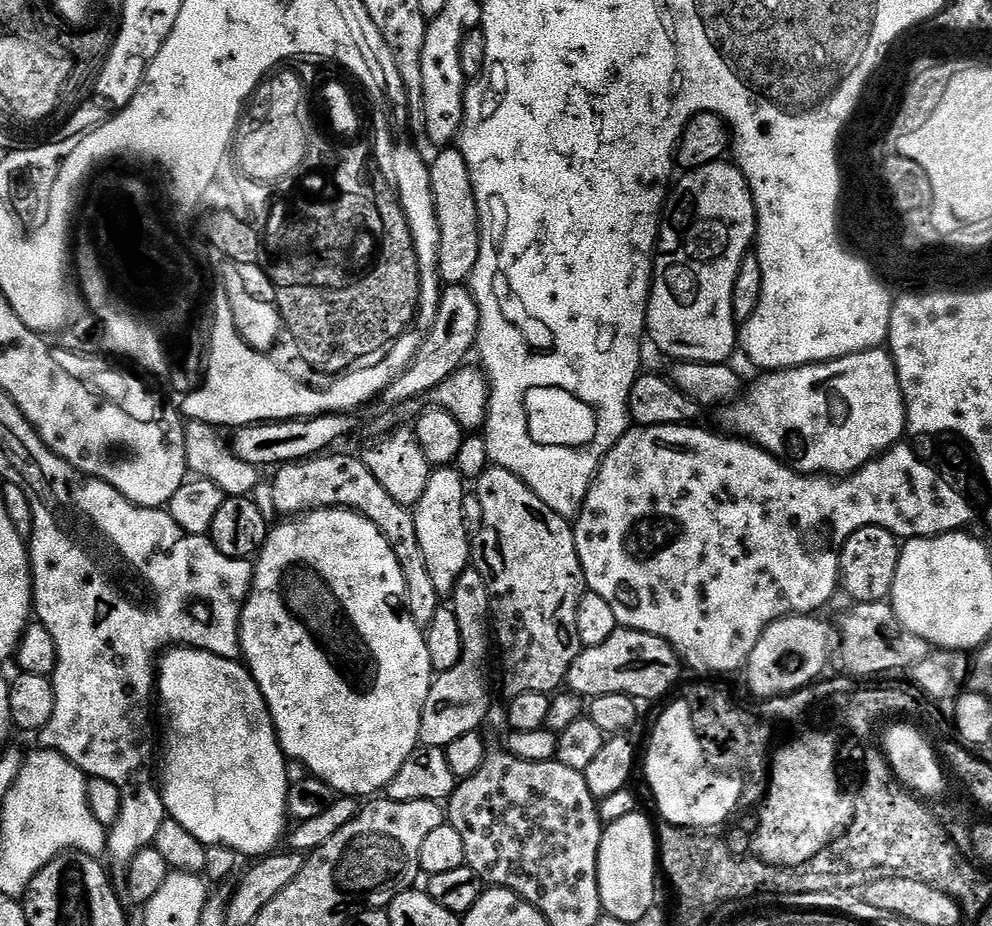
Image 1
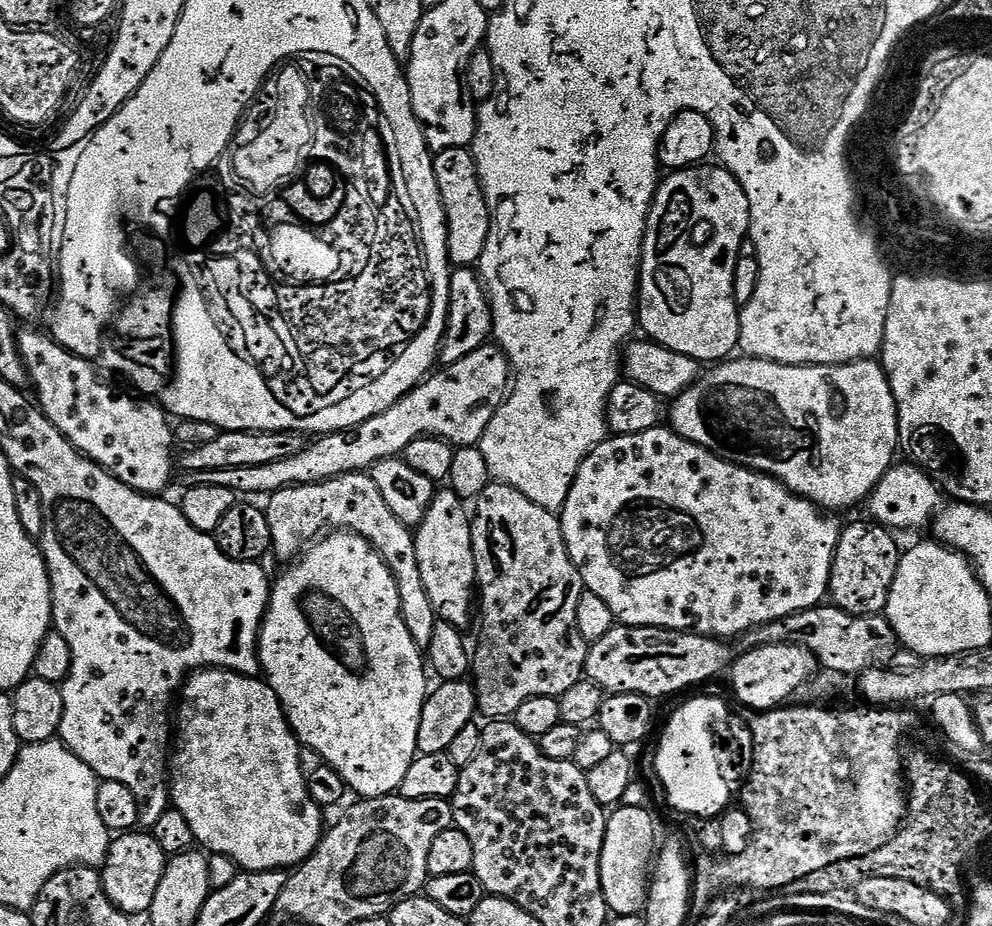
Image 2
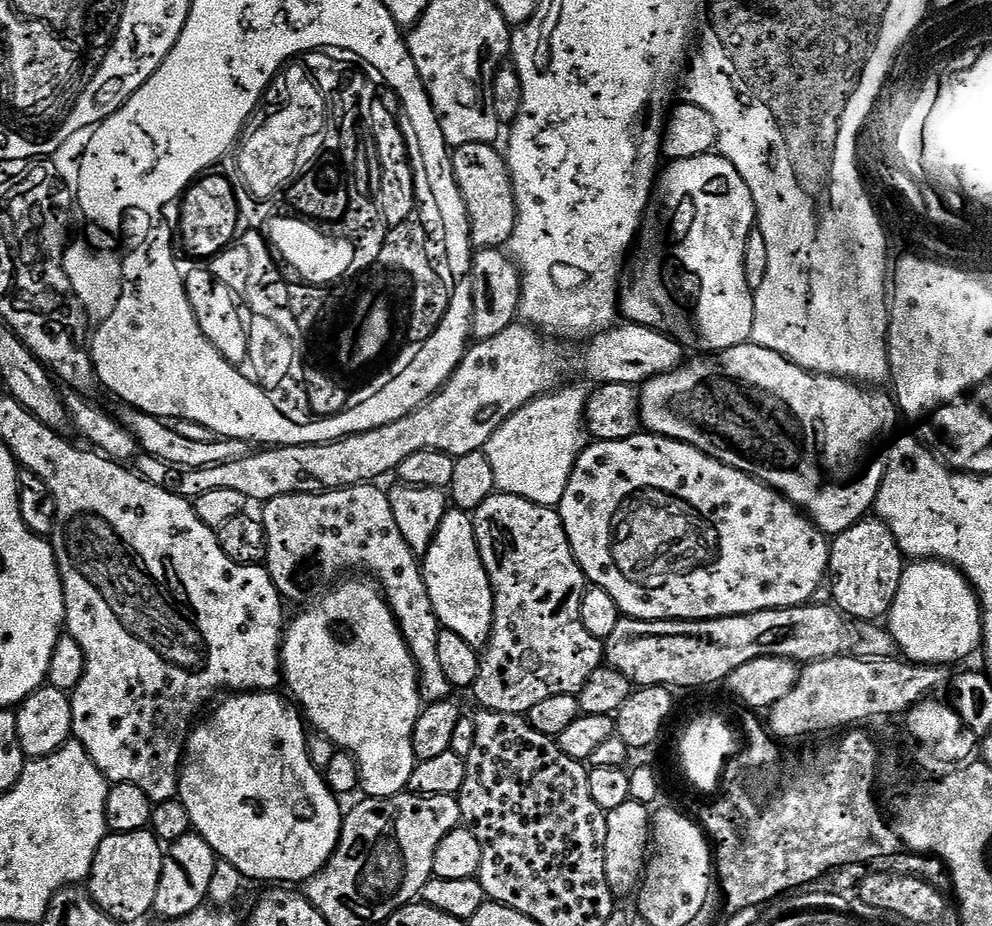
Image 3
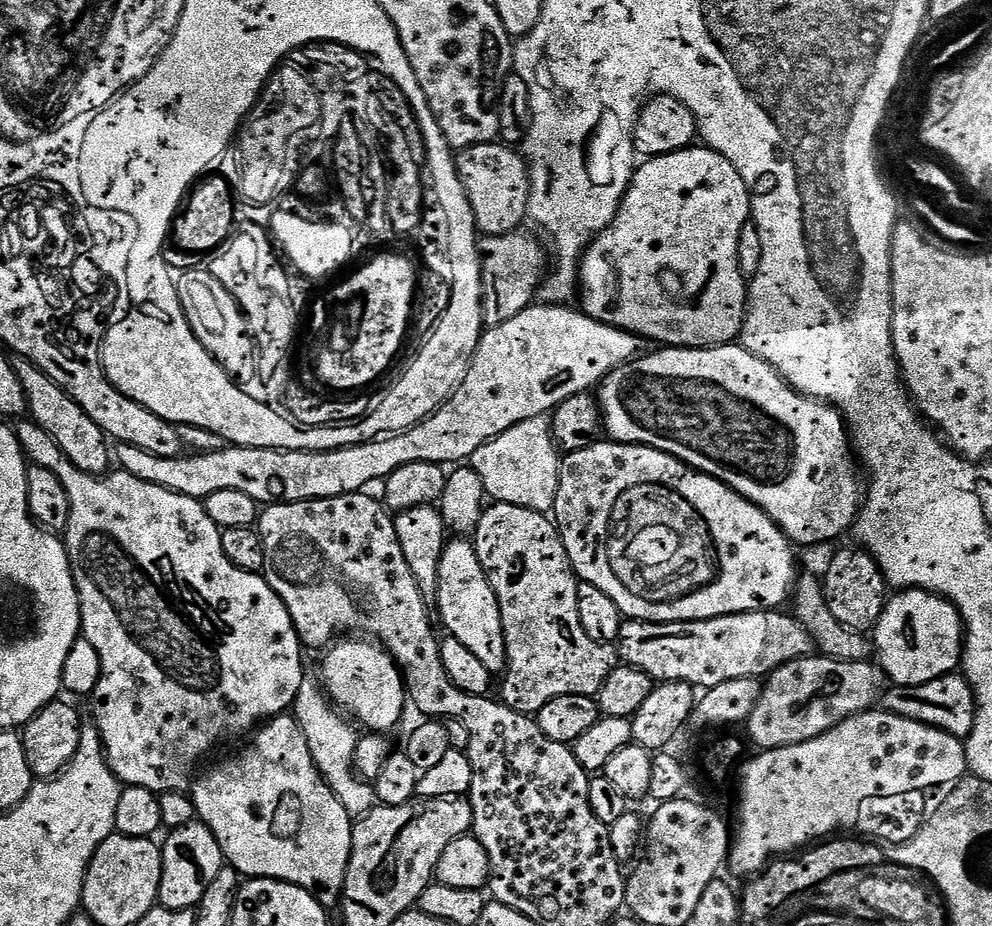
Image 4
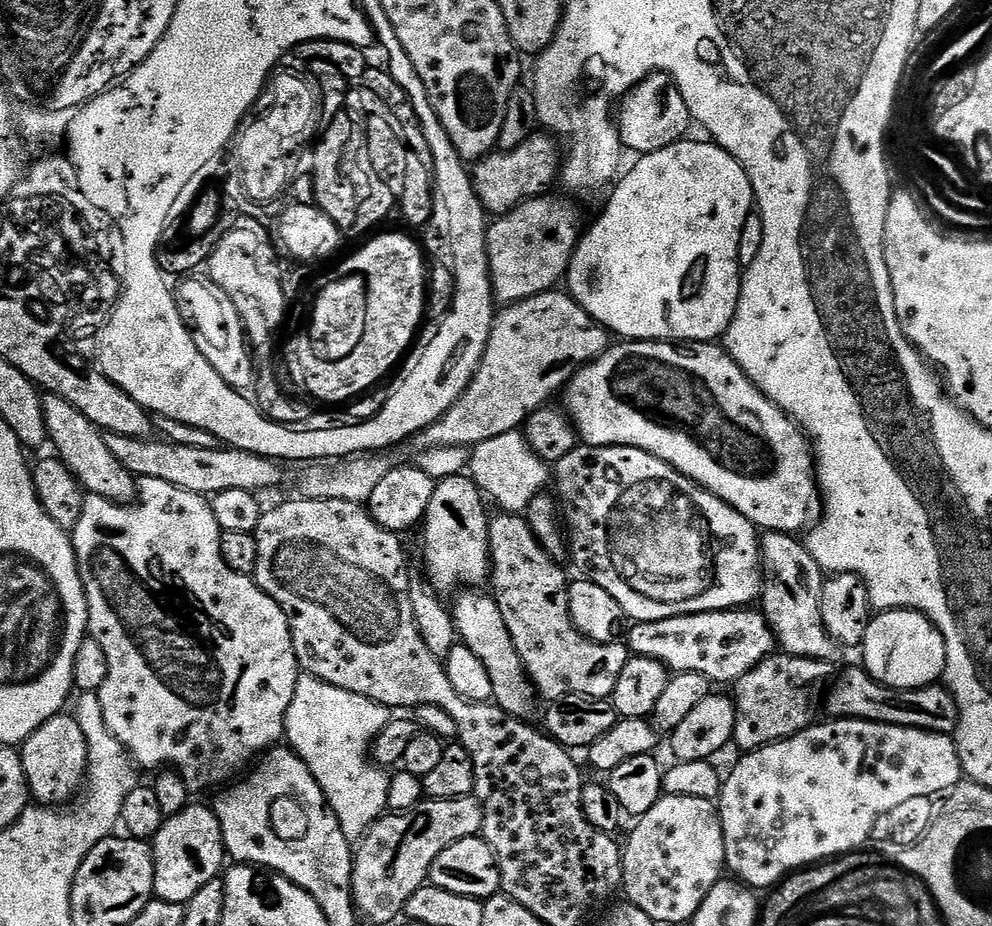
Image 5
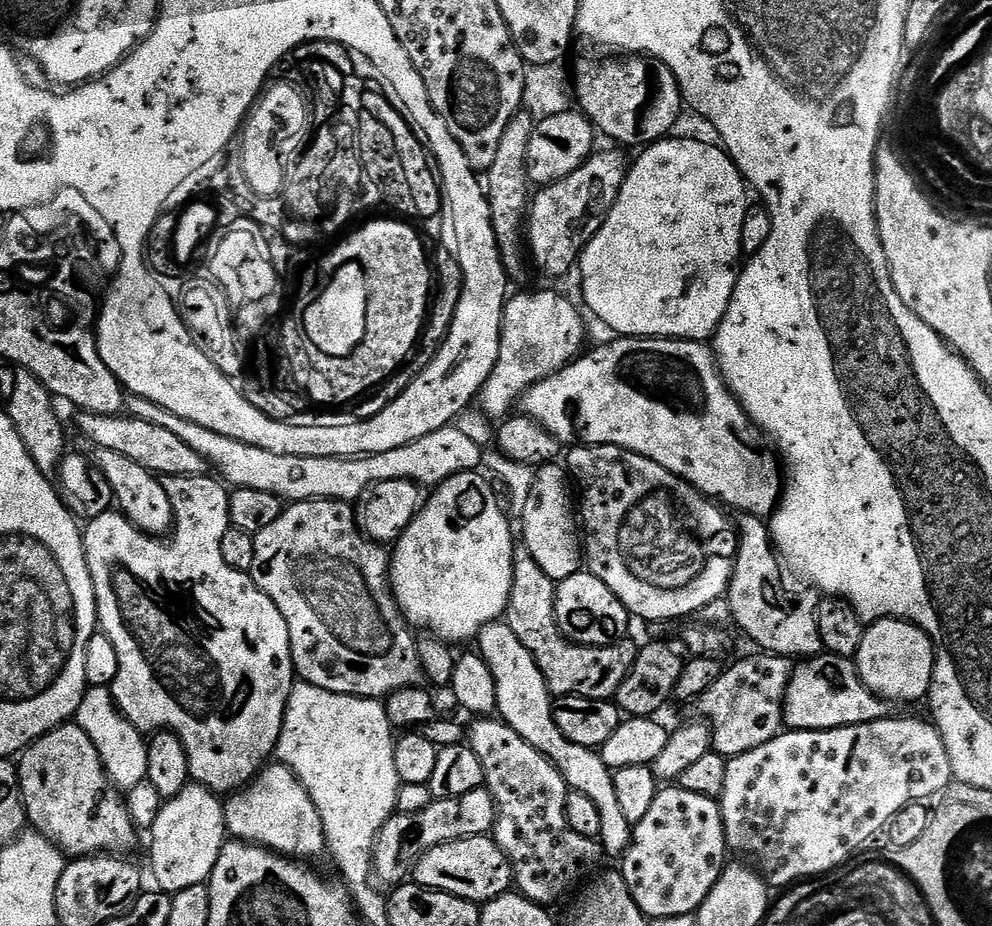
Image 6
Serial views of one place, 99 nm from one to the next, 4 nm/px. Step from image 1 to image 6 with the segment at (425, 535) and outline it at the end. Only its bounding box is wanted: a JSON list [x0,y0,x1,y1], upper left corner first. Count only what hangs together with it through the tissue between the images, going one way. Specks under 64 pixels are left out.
[478,622,634,858]

